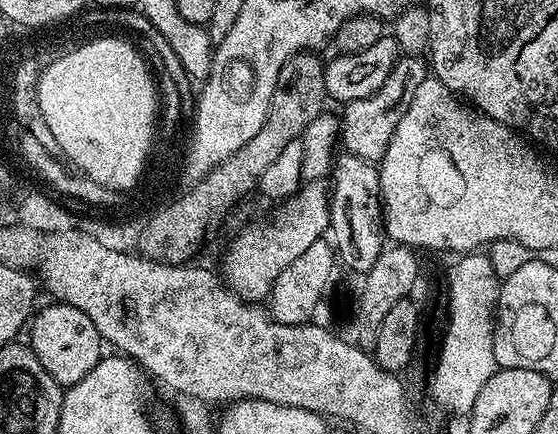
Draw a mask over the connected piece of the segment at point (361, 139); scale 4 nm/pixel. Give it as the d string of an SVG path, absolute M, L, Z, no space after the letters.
M404 55L396 60L394 69L390 69L390 77L382 81L382 85L373 95L343 104L344 115L340 119L343 150L349 155L357 155L369 161L380 160L384 156L386 145L390 145L390 137L394 137L398 129L398 121L402 121L402 113L410 109L414 89L418 89L418 85L422 85L422 81L429 78L429 75L429 64L423 58Z

